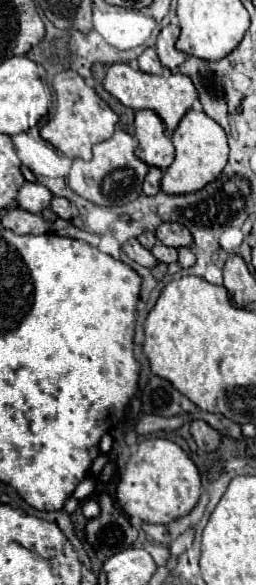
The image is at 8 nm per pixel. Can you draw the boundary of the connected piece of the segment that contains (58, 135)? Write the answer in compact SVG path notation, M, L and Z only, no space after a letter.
M71 69L55 75L53 89L57 93L57 113L51 121L47 121L47 125L41 127L41 137L45 141L49 141L63 155L67 155L71 159L81 157L81 159L89 161L93 145L107 141L113 135L119 117L91 87L85 85L83 77Z

